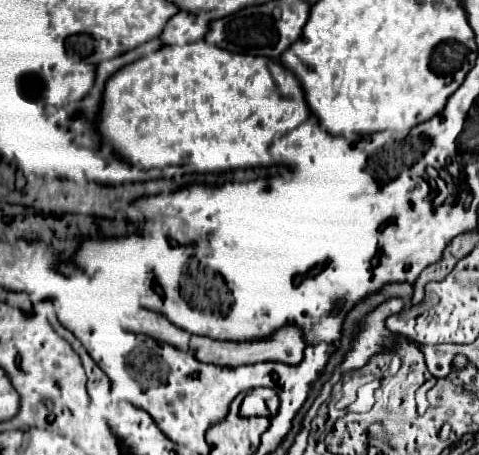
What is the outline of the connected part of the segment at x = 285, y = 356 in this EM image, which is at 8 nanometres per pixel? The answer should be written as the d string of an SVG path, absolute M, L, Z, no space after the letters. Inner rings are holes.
M287 326L275 332L269 340L229 342L229 368L267 360L279 360L295 366L295 362L303 360L303 350L305 342L301 330L297 330L295 326Z

